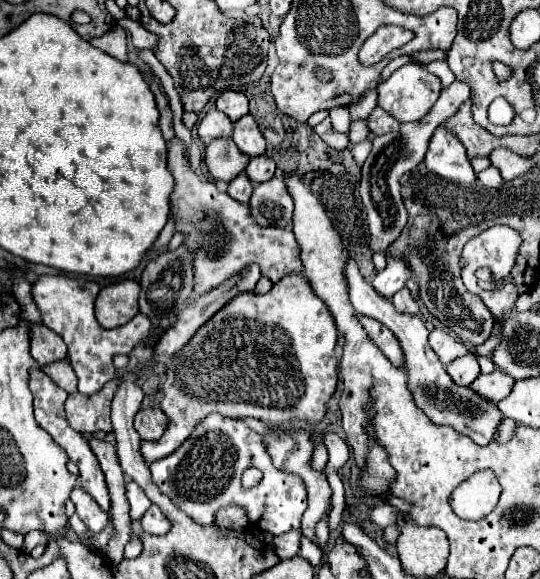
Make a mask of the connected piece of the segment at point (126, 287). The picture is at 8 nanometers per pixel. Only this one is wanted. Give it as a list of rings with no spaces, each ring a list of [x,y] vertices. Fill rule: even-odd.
[[[125,279],[115,285],[107,285],[101,289],[95,301],[95,317],[103,329],[115,329],[129,323],[137,311],[139,283],[133,279]]]

